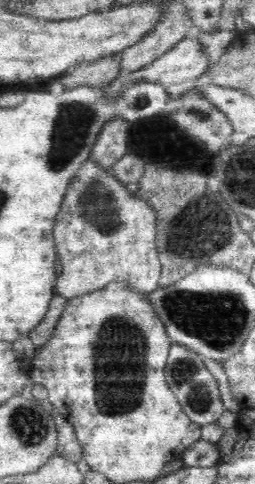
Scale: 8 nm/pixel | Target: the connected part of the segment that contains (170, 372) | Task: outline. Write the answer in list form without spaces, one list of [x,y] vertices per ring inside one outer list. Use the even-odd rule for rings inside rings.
[[[172,343],[164,370],[166,382],[173,395],[178,399],[185,415],[199,426],[208,426],[217,423],[223,416],[226,408],[223,405],[221,394],[215,376],[205,366],[203,357],[179,343]]]

